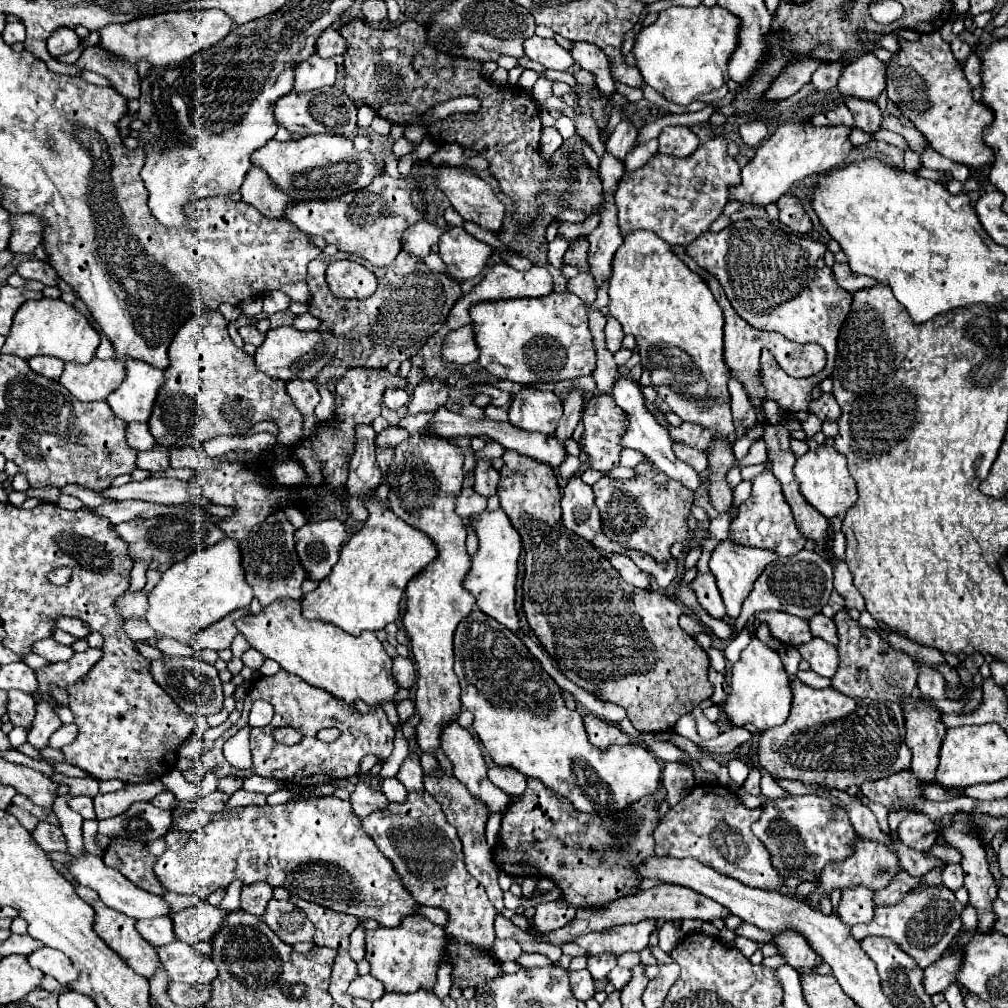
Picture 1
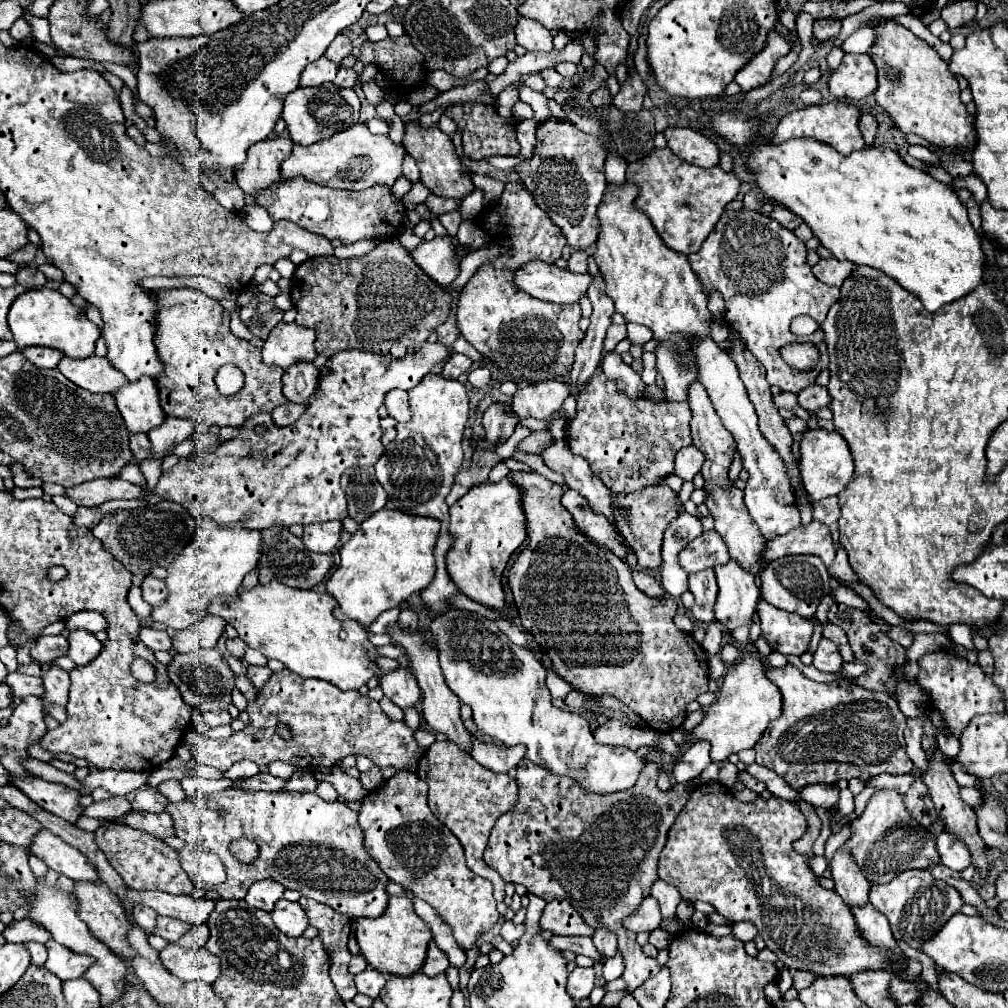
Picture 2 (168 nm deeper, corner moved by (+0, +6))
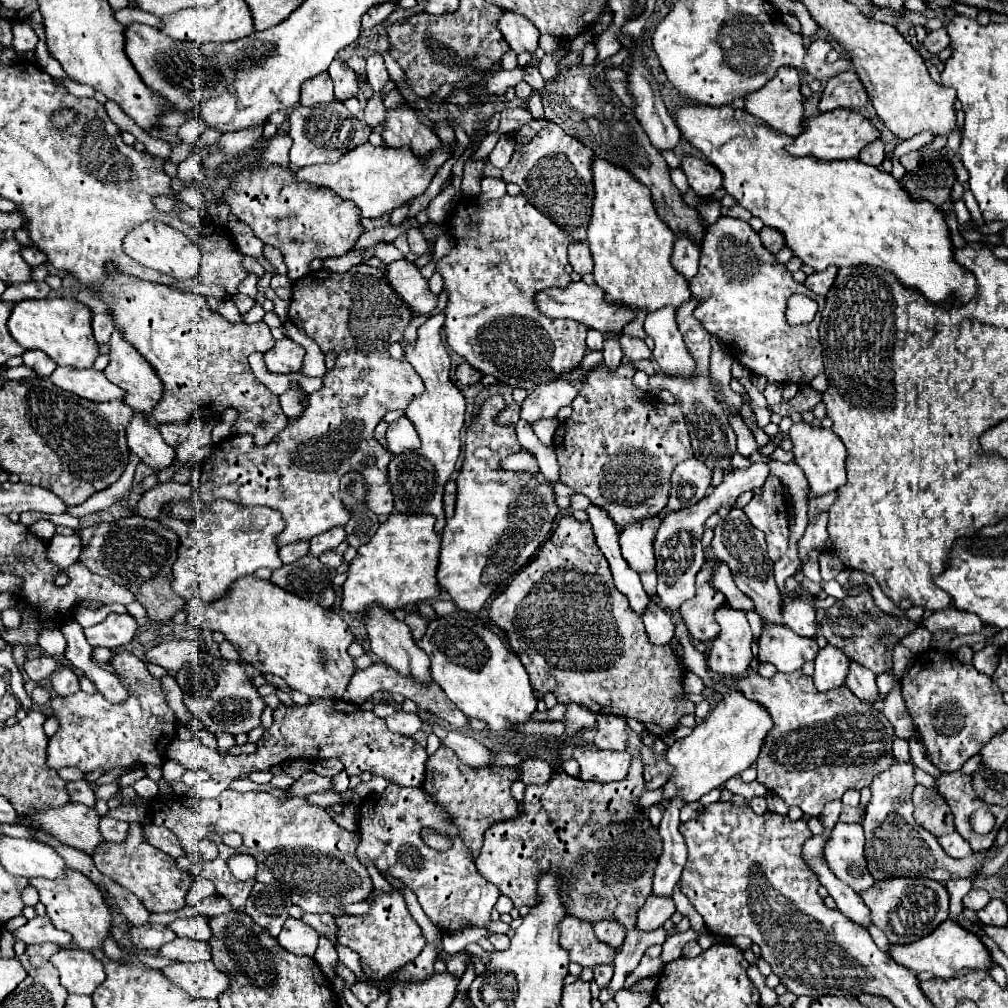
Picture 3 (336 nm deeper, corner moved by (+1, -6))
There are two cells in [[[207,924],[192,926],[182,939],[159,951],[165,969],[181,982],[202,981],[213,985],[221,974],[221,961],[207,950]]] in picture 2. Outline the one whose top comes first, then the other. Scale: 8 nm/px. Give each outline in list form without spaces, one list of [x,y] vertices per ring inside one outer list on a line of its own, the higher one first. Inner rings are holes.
[[[207,924],[196,925],[192,926],[182,939],[172,943],[188,949],[204,948],[206,947],[209,935]]]
[[[169,943],[159,951],[165,969],[181,982],[202,981],[213,985],[221,974],[221,961],[207,947],[188,949]]]

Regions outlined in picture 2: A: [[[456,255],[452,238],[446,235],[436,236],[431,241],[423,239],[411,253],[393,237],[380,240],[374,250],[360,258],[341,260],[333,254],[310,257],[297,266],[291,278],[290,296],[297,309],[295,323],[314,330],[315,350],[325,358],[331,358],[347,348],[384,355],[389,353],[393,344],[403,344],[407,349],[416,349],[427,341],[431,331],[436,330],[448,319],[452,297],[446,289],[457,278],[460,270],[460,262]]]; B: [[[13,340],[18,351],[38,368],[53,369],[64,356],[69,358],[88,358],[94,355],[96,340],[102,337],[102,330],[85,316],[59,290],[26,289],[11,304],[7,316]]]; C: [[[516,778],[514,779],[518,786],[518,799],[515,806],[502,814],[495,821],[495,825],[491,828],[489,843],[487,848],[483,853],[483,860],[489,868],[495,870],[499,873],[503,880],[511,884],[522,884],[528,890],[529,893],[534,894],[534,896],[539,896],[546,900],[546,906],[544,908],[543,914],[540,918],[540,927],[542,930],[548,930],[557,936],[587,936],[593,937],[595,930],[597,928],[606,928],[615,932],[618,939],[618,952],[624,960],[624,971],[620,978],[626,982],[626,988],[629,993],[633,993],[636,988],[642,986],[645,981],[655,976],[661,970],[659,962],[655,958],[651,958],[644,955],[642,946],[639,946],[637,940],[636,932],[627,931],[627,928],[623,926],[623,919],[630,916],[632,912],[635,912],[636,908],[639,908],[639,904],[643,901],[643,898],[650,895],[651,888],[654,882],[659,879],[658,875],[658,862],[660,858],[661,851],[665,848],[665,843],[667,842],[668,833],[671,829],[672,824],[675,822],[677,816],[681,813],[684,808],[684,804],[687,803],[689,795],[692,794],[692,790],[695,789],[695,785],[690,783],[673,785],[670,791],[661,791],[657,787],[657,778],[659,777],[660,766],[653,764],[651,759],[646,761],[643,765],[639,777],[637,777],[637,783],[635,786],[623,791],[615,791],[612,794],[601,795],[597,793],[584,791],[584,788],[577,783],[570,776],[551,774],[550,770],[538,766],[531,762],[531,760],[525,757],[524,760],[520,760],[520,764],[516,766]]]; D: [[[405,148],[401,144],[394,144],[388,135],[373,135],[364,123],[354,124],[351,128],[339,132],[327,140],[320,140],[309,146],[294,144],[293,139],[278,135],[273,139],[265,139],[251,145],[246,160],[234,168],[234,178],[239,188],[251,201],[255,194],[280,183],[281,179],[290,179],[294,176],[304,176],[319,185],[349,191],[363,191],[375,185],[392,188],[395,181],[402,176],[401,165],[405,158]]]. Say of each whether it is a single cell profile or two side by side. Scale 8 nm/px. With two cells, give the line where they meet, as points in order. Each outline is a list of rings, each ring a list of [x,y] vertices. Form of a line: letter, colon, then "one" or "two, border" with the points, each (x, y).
A: two, border (410, 253), (410, 257), (436, 283), (445, 289)
B: two, border (19, 350), (26, 345), (45, 345), (58, 349), (64, 355)
C: two, border (546, 903), (556, 898), (566, 899), (582, 919), (594, 930)
D: two, border (294, 144), (290, 153), (281, 163), (280, 175), (282, 178)

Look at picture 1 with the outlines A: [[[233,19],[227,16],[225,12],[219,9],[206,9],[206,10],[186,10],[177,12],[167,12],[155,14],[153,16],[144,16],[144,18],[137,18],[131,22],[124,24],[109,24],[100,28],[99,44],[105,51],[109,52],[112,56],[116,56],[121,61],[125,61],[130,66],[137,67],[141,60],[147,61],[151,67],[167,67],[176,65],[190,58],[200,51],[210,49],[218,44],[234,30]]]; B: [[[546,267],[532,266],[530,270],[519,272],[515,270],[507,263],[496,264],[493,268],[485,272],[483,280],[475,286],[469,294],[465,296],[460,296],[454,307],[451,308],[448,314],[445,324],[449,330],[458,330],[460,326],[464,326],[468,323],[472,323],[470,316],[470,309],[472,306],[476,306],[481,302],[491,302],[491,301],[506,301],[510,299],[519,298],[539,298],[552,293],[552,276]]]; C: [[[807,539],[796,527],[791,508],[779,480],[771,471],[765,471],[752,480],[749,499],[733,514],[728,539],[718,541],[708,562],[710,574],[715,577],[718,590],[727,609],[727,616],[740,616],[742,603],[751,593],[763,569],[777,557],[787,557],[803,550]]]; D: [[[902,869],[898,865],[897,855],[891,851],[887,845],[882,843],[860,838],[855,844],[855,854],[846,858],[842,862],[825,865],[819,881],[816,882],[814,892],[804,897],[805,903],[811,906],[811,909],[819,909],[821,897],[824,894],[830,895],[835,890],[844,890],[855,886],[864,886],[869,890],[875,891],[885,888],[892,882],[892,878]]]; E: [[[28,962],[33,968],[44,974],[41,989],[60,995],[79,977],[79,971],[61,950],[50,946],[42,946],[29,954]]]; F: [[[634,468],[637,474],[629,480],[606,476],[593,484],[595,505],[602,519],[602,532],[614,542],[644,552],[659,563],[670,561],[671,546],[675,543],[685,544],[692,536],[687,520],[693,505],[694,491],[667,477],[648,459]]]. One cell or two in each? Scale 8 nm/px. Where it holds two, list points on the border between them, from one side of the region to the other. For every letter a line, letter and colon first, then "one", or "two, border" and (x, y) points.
A: one
B: one
C: two, border (728, 539), (743, 545), (770, 549), (777, 556)
D: one
E: two, border (44, 975), (50, 975), (67, 987)
F: one

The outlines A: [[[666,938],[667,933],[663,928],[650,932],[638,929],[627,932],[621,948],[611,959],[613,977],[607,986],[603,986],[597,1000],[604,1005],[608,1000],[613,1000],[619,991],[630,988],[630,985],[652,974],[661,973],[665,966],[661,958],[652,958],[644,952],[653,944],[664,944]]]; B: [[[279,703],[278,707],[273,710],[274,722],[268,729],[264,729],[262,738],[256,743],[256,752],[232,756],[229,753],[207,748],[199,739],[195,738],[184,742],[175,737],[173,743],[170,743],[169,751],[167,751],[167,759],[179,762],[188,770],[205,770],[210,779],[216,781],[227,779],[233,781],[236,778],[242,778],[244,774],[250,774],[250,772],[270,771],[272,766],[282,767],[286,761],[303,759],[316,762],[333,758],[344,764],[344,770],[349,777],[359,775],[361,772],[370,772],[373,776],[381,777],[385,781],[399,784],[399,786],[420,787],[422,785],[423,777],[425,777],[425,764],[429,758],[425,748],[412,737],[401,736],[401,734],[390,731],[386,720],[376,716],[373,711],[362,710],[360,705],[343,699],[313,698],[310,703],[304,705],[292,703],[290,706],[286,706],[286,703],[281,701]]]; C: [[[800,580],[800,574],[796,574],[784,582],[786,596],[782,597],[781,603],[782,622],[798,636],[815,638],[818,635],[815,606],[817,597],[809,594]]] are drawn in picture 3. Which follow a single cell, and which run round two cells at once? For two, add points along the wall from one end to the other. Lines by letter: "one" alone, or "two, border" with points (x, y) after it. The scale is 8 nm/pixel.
A: two, border (644, 954), (638, 960), (635, 968), (625, 978), (623, 988)
B: one
C: one

